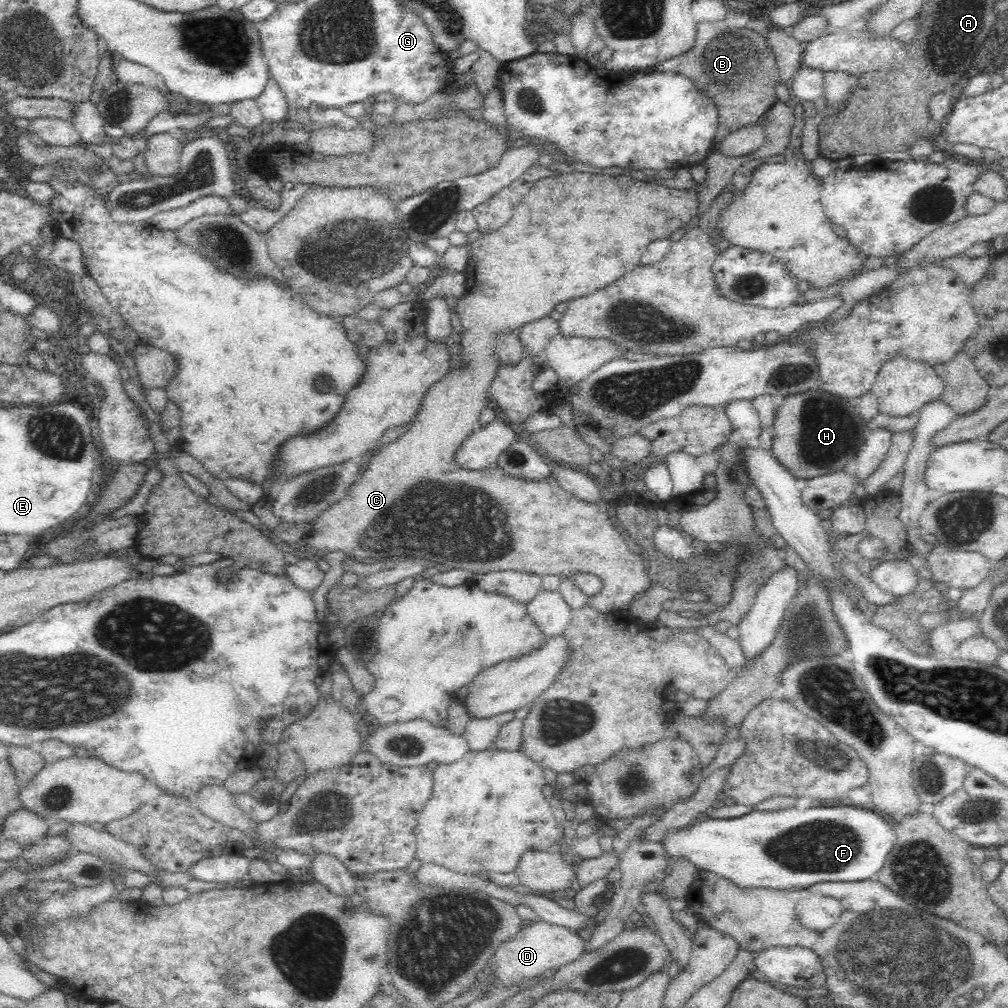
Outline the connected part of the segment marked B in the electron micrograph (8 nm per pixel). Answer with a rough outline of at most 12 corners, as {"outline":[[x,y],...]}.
{"outline":[[697,23],[695,43],[644,69],[714,101],[713,148],[778,100],[765,35]]}

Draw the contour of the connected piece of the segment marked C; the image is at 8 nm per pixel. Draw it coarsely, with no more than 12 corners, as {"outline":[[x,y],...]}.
{"outline":[[549,173],[469,247],[460,358],[305,544],[650,586],[608,503],[454,463],[497,336],[613,284],[697,190]]}

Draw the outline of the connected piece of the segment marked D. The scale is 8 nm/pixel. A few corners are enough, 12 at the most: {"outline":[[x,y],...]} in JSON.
{"outline":[[540,920],[498,946],[472,986],[500,987],[547,975],[580,958],[575,931]]}

